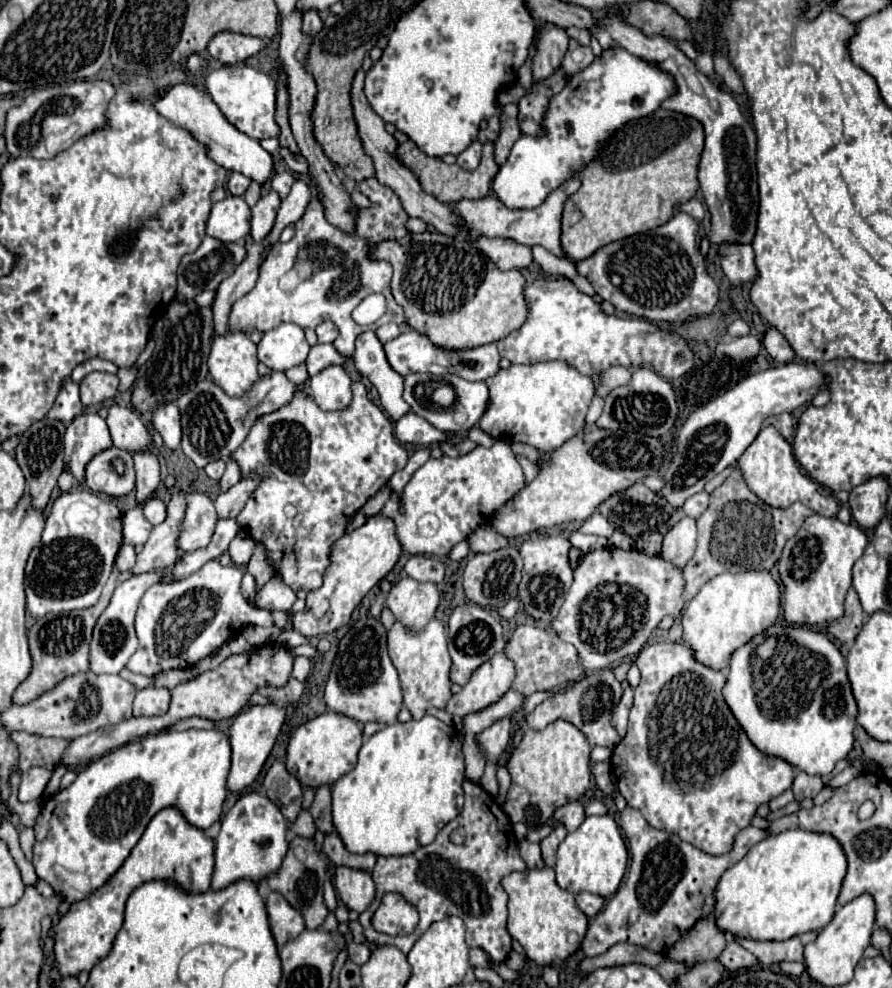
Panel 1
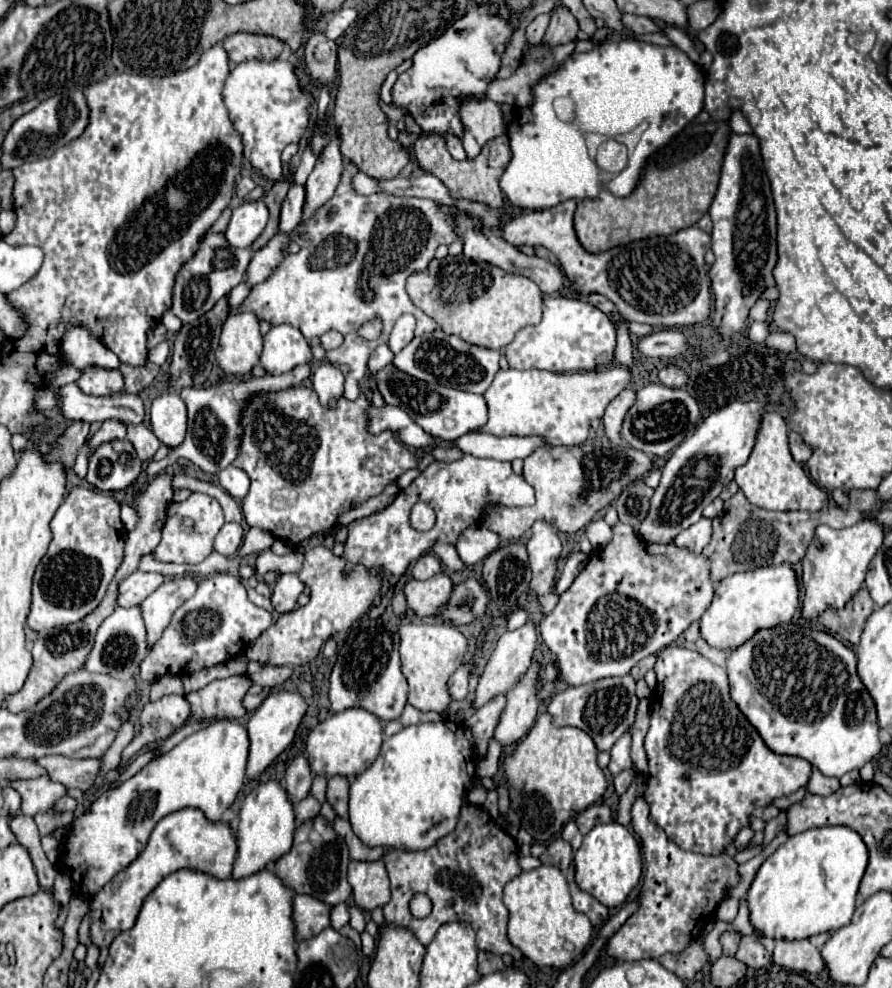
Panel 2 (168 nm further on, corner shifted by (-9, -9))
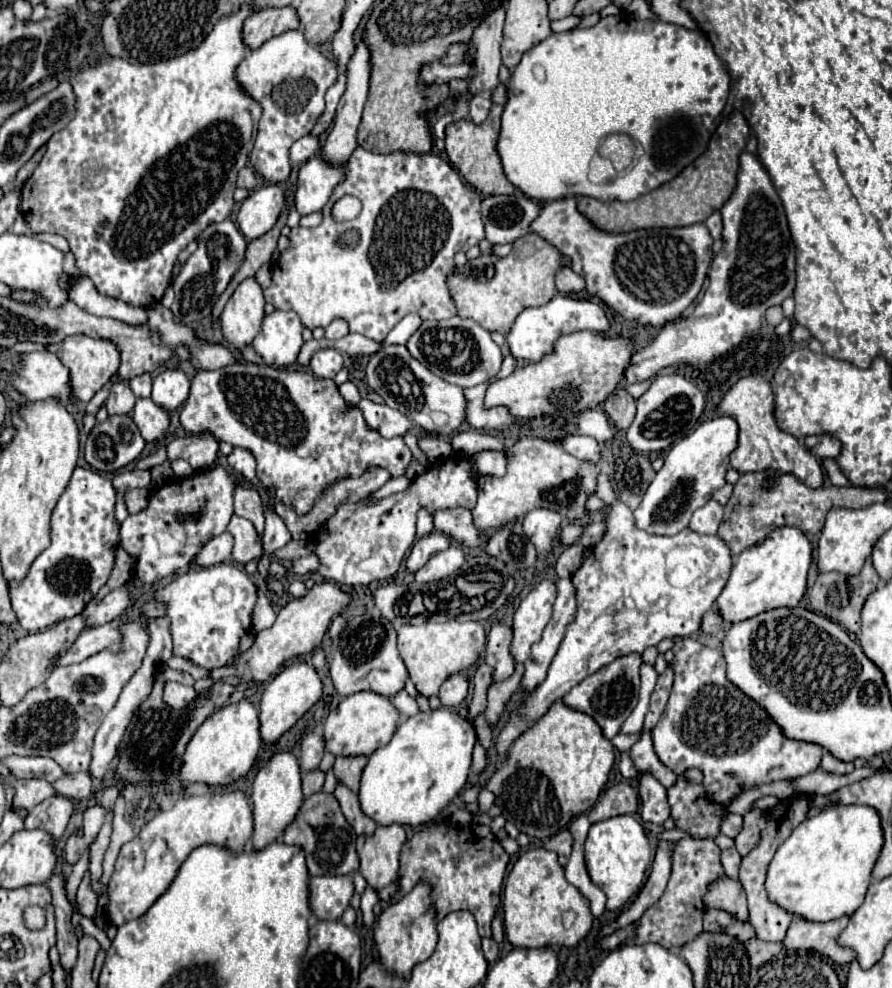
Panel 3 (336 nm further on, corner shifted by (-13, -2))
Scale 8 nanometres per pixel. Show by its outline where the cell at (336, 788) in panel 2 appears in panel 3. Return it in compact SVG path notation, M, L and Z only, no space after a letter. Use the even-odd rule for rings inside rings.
M338 756L334 764L334 774L338 782L346 784L352 792L358 792L360 776L366 762L368 762L368 756Z

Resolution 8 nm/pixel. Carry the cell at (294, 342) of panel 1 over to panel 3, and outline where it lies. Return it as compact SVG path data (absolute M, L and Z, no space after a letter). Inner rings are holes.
M274 310L266 314L256 334L252 348L268 366L284 368L296 362L298 352L304 344L302 340L302 322L292 310Z

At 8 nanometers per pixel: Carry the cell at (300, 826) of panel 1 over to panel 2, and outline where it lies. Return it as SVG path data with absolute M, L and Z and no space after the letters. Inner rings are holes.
M308 795L304 801L296 803L294 811L296 811L296 821L306 823L308 819L314 819L320 815L320 803L312 795Z

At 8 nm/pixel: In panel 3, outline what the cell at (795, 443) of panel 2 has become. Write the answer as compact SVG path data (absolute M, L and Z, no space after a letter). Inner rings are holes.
M820 434L820 436L806 436L804 444L820 458L836 458L842 450L842 442L830 434Z

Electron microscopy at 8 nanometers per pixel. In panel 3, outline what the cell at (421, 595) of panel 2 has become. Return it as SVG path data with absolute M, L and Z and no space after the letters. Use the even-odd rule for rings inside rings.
M450 546L444 552L432 554L432 558L416 572L416 582L438 582L444 576L454 576L464 562L464 552L458 546Z

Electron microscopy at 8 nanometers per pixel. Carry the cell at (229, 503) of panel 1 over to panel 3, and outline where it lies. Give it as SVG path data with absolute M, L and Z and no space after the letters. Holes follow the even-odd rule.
M228 532L212 538L210 542L206 542L206 546L202 546L202 550L198 550L192 566L206 568L206 566L214 566L214 564L228 560L230 552L232 552L232 544L234 544L234 540Z

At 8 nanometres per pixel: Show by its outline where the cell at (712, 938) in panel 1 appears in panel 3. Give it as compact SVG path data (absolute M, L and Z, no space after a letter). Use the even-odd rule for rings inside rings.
M728 876L714 880L704 894L706 908L720 908L734 914L738 920L748 920L746 892L742 890L740 880L732 880Z

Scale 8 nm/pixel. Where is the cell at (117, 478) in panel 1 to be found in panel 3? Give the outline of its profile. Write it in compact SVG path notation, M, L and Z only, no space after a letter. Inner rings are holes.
M122 414L122 416L108 416L102 424L96 424L90 434L88 434L88 440L86 440L86 446L84 446L84 458L86 462L96 468L98 472L116 472L120 468L124 468L126 464L134 462L140 452L144 450L144 438L138 430L138 426L132 422L132 416L130 414Z

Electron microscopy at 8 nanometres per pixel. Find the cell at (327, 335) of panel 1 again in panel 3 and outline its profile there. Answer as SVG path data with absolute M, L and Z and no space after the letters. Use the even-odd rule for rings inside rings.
M336 318L332 320L328 326L326 326L326 340L340 340L342 336L348 334L348 322L342 320L342 318Z

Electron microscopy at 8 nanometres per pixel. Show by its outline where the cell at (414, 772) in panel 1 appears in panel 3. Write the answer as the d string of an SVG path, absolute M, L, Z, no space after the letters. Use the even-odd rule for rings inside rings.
M440 706L438 710L406 718L392 740L370 756L362 772L362 810L382 826L394 822L420 826L434 820L466 784L474 742L476 732L472 722L462 718L456 708Z

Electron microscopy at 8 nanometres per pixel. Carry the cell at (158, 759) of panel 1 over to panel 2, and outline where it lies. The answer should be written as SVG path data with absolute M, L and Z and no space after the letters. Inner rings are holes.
M212 721L210 727L186 737L168 753L158 755L134 777L94 799L68 827L60 869L78 885L80 893L94 897L116 873L126 869L146 847L156 823L184 807L200 809L208 821L218 823L244 785L248 733L240 721Z

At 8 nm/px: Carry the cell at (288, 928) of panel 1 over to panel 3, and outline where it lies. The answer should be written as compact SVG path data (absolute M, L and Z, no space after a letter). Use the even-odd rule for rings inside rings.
M312 876L310 908L320 920L338 920L354 894L354 880L346 876Z

